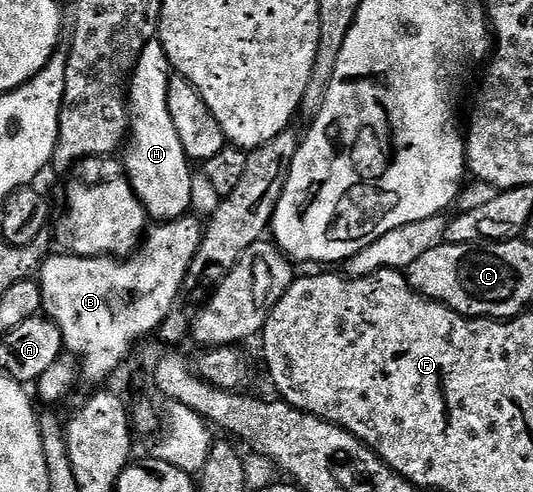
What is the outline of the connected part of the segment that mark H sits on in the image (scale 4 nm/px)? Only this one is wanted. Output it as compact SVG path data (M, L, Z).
M154 39L147 43L147 47L143 47L133 68L133 75L129 78L127 90L129 132L123 149L126 173L124 176L140 199L146 214L152 220L154 217L157 223L169 223L165 221L173 220L176 222L184 218L191 209L191 162L183 151L183 143L179 143L179 133L175 131L170 112L167 111L170 76L171 66L167 51L160 40Z

